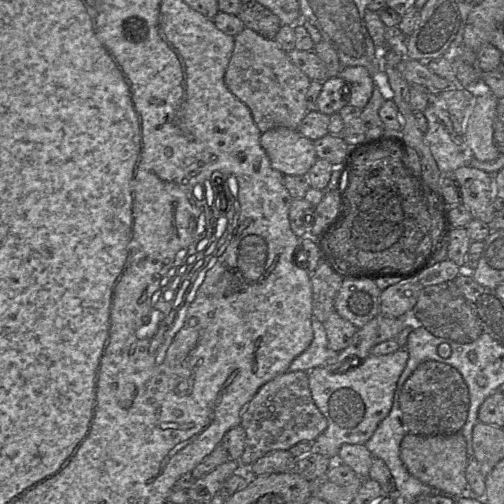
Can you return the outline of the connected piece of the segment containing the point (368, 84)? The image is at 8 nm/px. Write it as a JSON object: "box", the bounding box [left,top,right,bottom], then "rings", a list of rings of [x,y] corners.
{"box":[338,66,377,110],"rings":[[[363,66],[344,67],[338,73],[350,85],[348,104],[363,110],[372,96],[377,79]]]}

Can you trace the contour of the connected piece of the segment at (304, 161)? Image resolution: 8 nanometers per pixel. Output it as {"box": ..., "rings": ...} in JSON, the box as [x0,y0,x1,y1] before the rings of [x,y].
{"box":[260,129,318,176],"rings":[[[270,129],[261,133],[260,143],[272,168],[282,175],[305,176],[318,159],[313,141],[296,129]]]}

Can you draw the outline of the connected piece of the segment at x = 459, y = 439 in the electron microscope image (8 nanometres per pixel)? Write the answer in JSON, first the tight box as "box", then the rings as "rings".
{"box":[400,432,469,498],"rings":[[[460,432],[435,436],[407,433],[400,445],[400,458],[411,475],[437,492],[453,498],[469,494],[465,476],[468,463],[466,441]]]}

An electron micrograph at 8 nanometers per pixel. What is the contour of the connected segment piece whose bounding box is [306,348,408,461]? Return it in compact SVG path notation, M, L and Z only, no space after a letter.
M400 348L386 355L369 355L357 365L345 359L342 364L325 364L306 372L312 400L327 420L327 428L313 442L312 452L336 461L343 444L364 444L389 414L407 360L407 350Z

